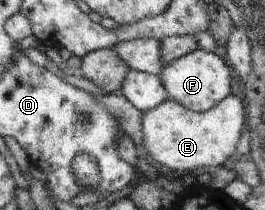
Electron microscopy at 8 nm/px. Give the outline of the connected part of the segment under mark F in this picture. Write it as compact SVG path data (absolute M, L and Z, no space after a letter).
M196 49L184 56L169 62L157 75L162 83L168 99L181 104L186 110L202 113L220 104L224 98L232 94L232 78L224 61L212 52Z

